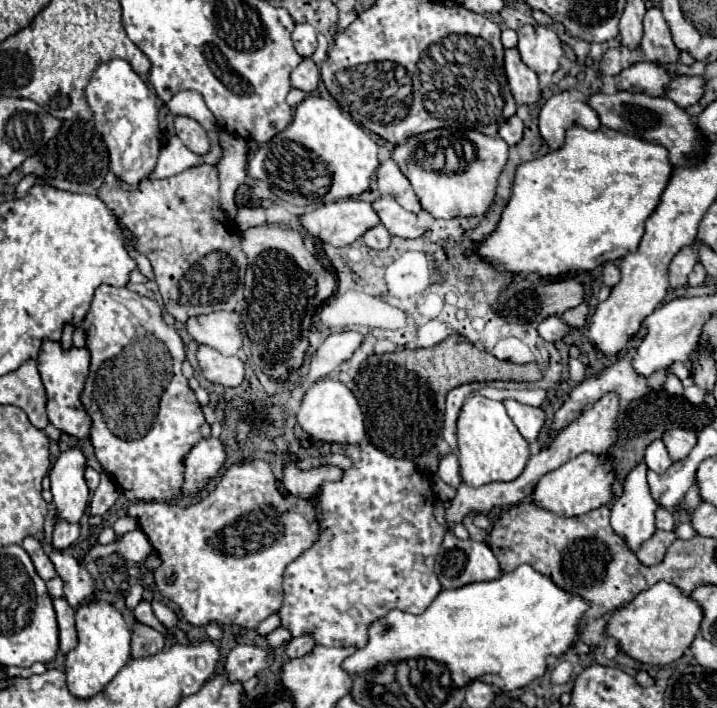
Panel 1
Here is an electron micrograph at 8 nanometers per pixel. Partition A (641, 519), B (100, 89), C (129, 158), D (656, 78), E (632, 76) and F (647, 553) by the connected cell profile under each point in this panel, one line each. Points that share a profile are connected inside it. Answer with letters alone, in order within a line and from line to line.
A
B C
D E
F

